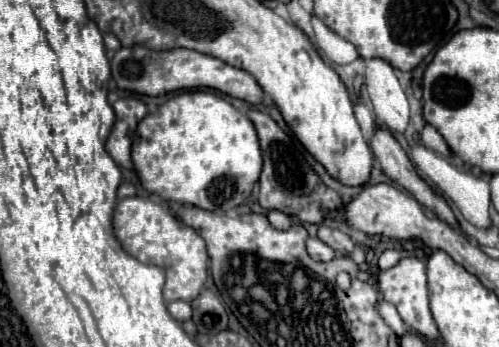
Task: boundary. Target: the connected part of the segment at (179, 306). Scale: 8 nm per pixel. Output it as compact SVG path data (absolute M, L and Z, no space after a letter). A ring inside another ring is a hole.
M183 300L169 302L169 304L167 304L167 310L169 310L169 314L171 314L177 322L191 320L191 316L193 316L193 308L191 308L191 304L189 304L189 302L183 302Z

